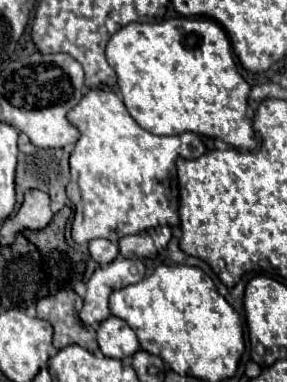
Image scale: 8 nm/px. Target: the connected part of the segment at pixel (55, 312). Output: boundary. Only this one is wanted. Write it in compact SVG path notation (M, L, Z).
M71 288L59 290L55 296L41 298L37 302L37 316L51 322L53 326L53 346L57 350L67 344L79 344L89 352L95 352L95 334L91 334L75 316L77 294Z

